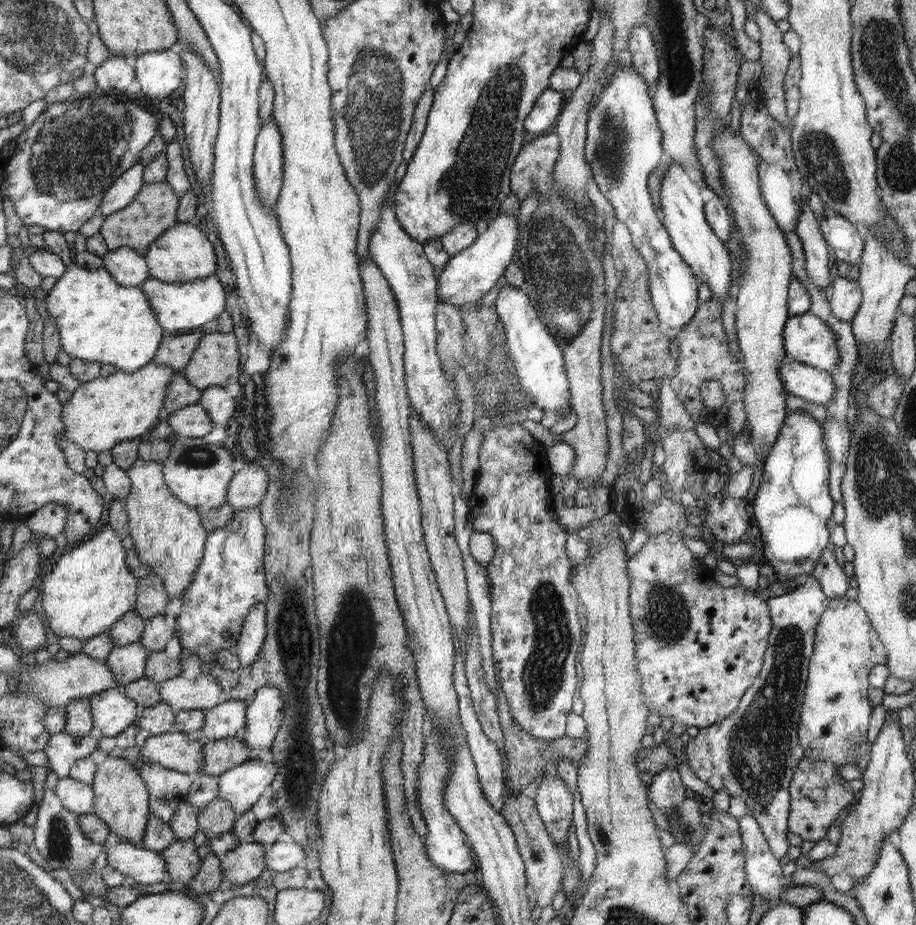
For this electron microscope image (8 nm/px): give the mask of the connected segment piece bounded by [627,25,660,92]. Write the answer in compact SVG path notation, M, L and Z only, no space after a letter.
M636 25L630 32L628 38L628 50L632 55L634 69L636 69L651 86L651 91L655 91L660 67L658 66L658 53L652 39L652 34L644 25Z

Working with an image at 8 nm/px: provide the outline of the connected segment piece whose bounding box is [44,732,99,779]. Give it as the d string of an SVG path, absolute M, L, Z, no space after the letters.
M64 732L52 735L44 750L50 763L49 771L56 773L58 779L69 777L74 762L80 758L90 758L94 750L97 750L98 742L98 739L90 735L80 739L74 739Z

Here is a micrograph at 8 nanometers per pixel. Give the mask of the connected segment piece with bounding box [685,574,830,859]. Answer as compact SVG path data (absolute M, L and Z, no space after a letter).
M810 574L792 592L769 598L767 602L773 628L762 672L744 693L739 708L724 721L700 729L688 740L685 754L696 777L714 791L727 790L730 797L740 797L746 803L748 814L759 822L776 858L782 859L791 847L786 836L790 781L805 756L799 741L799 722L814 653L815 628L830 599L819 580Z

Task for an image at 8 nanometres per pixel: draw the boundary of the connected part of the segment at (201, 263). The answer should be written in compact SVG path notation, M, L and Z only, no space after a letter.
M178 222L148 249L145 255L151 278L162 282L192 282L215 275L218 262L216 250L208 236L189 222Z

